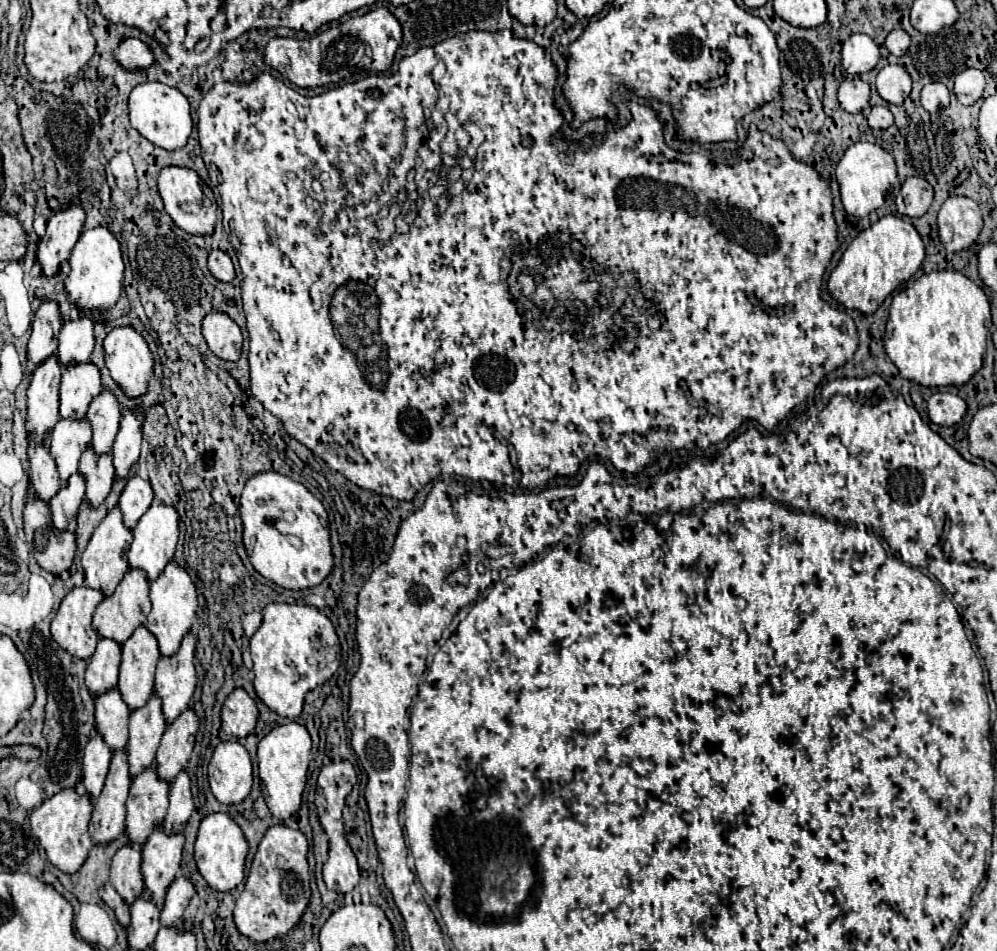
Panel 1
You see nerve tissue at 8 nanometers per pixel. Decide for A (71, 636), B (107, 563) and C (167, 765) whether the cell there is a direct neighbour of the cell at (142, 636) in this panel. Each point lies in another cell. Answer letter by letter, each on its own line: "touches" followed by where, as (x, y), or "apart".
A: apart
B: apart
C: apart

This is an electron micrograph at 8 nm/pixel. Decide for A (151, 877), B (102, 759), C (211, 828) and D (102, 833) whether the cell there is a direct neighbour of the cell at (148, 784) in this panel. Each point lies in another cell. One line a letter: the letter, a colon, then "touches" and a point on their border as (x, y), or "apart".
A: touches (150, 833)
B: apart
C: apart
D: touches (125, 804)

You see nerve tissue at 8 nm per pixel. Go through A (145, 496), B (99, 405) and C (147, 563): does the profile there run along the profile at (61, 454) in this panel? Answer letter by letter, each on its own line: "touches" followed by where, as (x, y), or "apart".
A: apart
B: touches (90, 428)
C: apart

